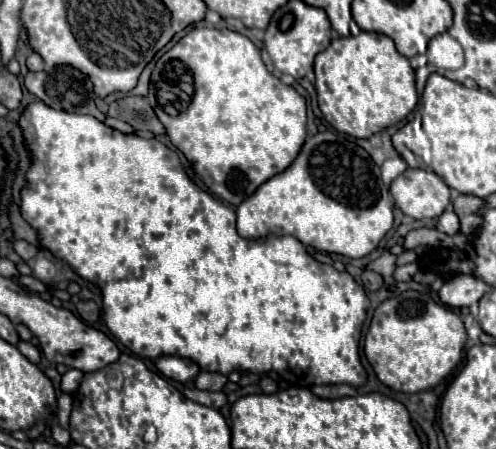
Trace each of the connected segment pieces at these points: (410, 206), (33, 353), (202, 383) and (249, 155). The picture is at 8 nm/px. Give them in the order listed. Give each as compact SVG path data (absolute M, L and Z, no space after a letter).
M406 169L390 185L394 203L414 219L436 219L450 205L450 187L434 173Z
M20 341L20 343L18 343L18 349L20 349L20 353L22 353L28 361L40 365L40 351L38 351L34 345L30 345L30 343L26 343L26 341Z
M198 373L194 379L194 385L198 389L206 389L206 391L220 391L226 383L226 377L220 373Z
M194 27L190 33L186 33L172 49L168 49L154 65L152 69L152 79L150 79L150 93L146 95L154 113L158 115L160 123L166 127L166 135L170 137L170 141L186 155L188 161L192 161L192 165L196 165L196 173L200 175L200 179L206 183L206 187L222 197L226 203L232 203L234 207L238 207L246 197L250 197L250 193L254 193L254 189L258 189L258 185L262 185L262 181L268 181L270 177L282 173L282 169L290 167L290 161L294 161L294 157L298 155L298 149L302 149L304 145L304 137L306 137L306 101L300 93L296 93L290 85L284 85L280 79L276 79L264 65L262 57L260 57L260 49L246 37L240 35L236 31L230 29L210 29L210 27Z

